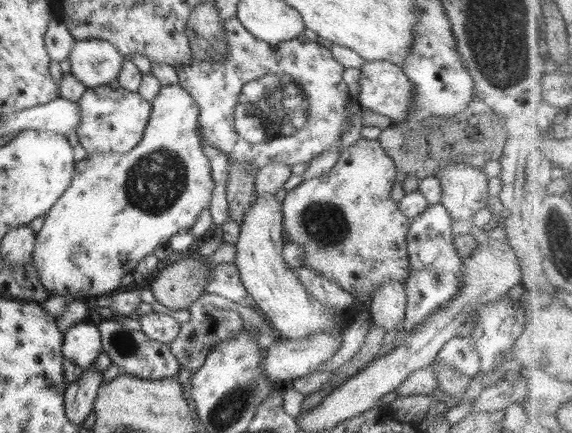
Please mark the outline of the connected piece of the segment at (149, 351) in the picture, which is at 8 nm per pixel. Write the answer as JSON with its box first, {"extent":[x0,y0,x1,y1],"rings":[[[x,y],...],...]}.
{"extent":[98,315,181,379],"rings":[[[111,315],[98,325],[98,329],[101,333],[102,351],[107,353],[126,375],[134,375],[140,379],[166,379],[178,375],[181,363],[170,351],[169,345],[150,339],[142,330],[130,330],[124,327]]]}

